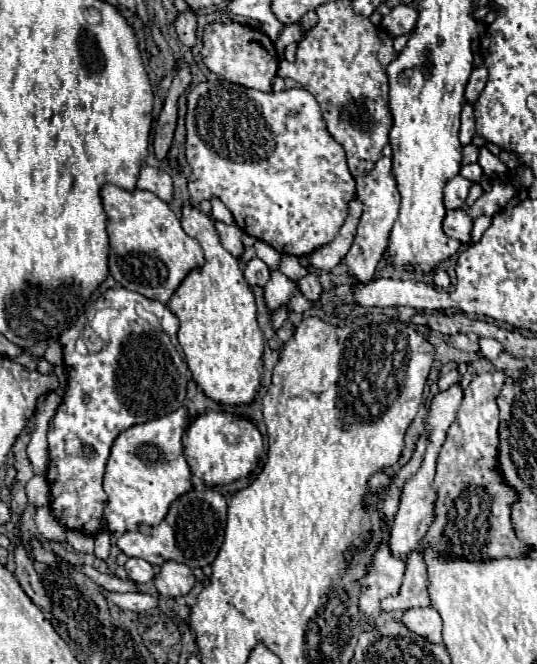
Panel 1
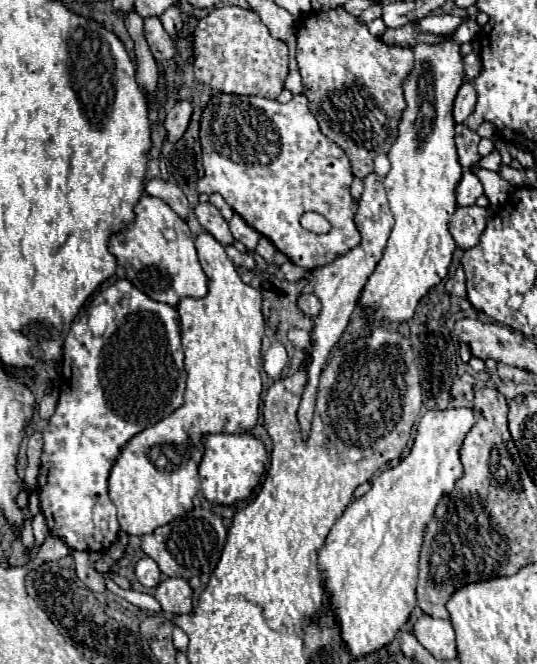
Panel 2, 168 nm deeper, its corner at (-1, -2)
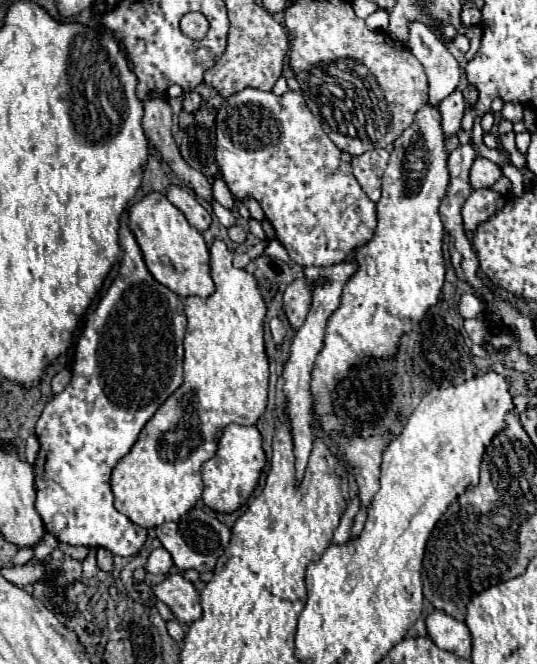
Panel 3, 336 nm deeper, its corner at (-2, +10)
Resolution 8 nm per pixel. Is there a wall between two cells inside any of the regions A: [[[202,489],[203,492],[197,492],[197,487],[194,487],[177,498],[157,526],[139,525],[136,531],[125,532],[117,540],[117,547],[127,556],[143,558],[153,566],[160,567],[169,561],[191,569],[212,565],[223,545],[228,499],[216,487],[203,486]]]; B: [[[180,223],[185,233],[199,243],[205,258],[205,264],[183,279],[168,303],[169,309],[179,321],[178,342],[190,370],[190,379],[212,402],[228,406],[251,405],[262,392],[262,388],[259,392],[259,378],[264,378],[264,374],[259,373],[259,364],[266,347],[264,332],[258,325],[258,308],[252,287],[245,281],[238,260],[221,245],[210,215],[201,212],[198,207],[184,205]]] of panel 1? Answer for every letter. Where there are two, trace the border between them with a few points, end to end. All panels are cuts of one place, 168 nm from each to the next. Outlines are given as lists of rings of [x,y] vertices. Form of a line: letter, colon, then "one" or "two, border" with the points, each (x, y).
A: one
B: one

